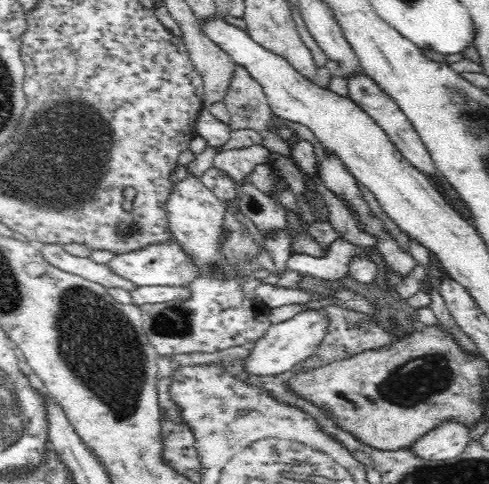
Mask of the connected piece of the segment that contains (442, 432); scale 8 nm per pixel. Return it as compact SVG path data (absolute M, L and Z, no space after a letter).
M444 421L414 444L413 452L425 460L437 460L442 466L461 460L470 442L469 428L458 421Z

